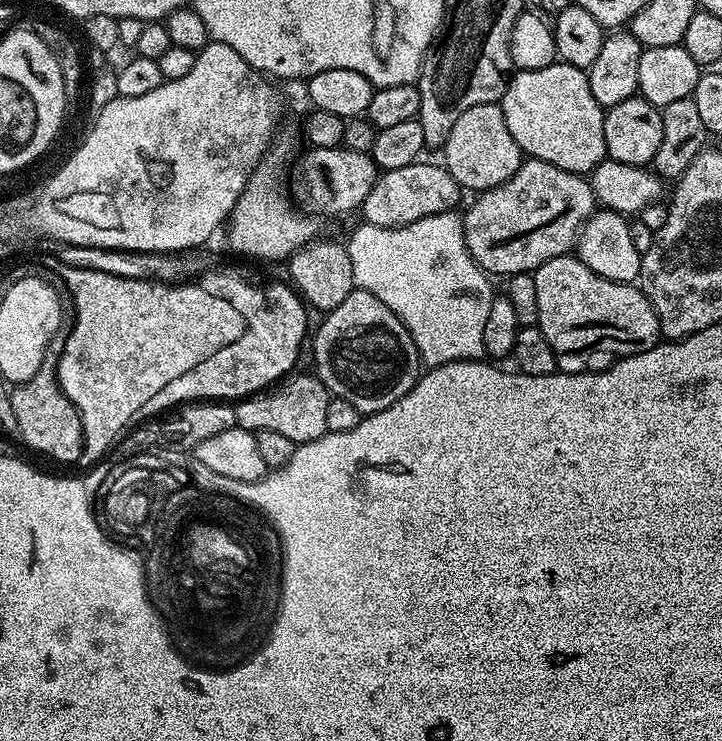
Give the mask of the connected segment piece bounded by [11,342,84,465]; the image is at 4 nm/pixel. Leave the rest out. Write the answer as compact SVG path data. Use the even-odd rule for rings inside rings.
M60 342L46 346L38 374L34 374L34 378L30 378L25 384L15 385L11 389L11 397L14 419L17 422L16 432L21 442L52 460L75 465L84 449L84 427L80 421L80 411L70 402L58 378L63 349L64 345Z

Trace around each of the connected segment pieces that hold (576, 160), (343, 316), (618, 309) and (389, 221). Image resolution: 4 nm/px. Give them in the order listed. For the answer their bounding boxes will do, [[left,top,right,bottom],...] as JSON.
[[498,62,606,174],[312,290,420,414],[534,254,661,372],[363,162,462,229]]

